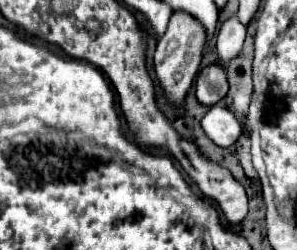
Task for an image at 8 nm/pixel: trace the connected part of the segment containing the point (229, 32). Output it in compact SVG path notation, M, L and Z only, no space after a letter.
M231 16L221 24L215 38L217 38L215 48L217 48L219 60L231 60L239 54L239 50L243 46L245 26L241 22L237 22L237 16Z

